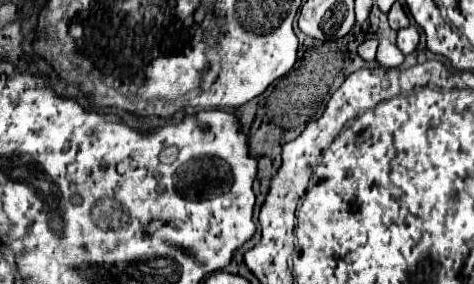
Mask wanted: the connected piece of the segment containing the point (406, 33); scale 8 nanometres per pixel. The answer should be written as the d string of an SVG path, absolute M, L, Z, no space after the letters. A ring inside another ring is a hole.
M406 27L406 29L398 31L396 45L398 45L398 49L404 55L410 55L416 49L416 45L418 45L418 31L416 31L416 27Z

